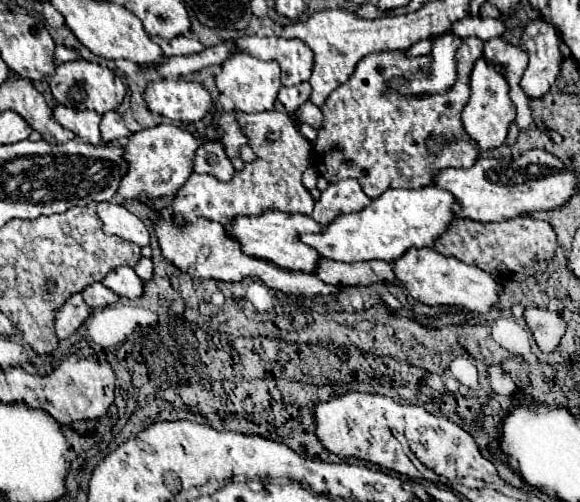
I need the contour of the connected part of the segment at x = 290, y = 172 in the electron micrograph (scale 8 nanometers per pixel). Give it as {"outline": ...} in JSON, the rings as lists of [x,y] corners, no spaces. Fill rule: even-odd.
{"outline":[[[233,109],[233,115],[241,125],[243,135],[249,139],[249,147],[253,149],[257,159],[245,163],[243,171],[235,171],[231,181],[219,181],[209,173],[191,173],[189,181],[173,199],[175,215],[185,215],[185,219],[189,221],[205,217],[211,221],[219,221],[221,225],[227,225],[237,215],[259,215],[265,209],[311,215],[315,199],[301,183],[303,171],[311,165],[311,143],[301,135],[295,121],[279,111],[247,115],[239,109]],[[269,133],[279,133],[279,137],[269,141]]]}

